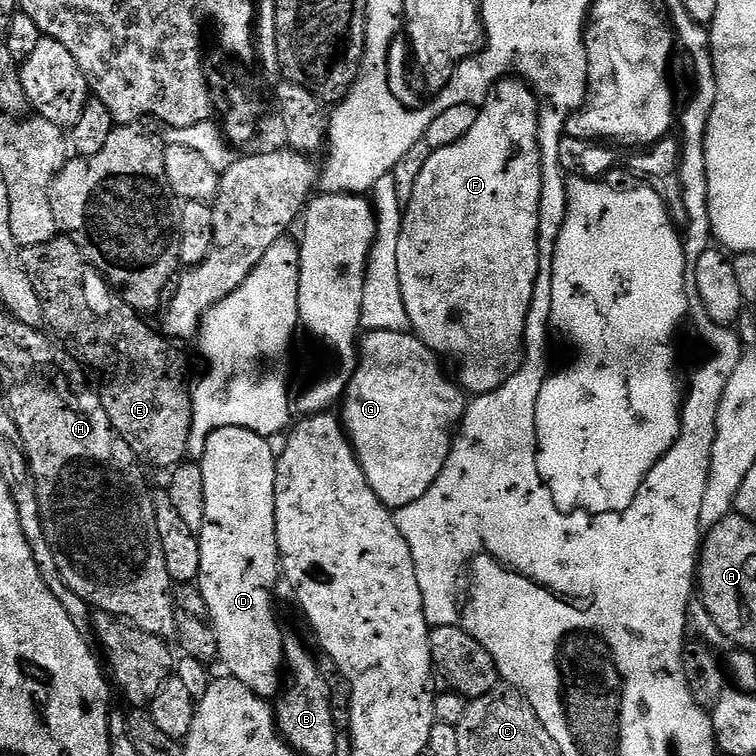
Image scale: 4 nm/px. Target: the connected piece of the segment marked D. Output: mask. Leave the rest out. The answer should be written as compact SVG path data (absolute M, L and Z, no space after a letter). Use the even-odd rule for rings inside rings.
M219 428L218 430L214 430L211 432L207 438L202 441L202 448L204 448L204 457L198 460L200 469L202 470L202 483L206 486L206 506L205 506L205 522L204 525L201 526L198 531L198 535L200 538L200 549L202 550L202 570L200 571L200 578L198 581L198 587L200 589L200 593L202 594L202 598L206 598L206 606L210 610L210 618L212 619L212 625L214 626L214 634L218 638L218 650L220 651L220 655L218 657L219 663L224 663L226 667L227 675L233 676L238 682L242 682L242 686L246 686L251 692L254 693L255 696L262 696L265 698L272 698L277 695L281 691L282 683L280 684L280 672L282 676L282 669L285 667L284 663L284 642L286 639L285 633L280 633L280 628L276 625L276 608L272 605L272 592L271 588L275 586L276 579L279 581L282 576L282 569L280 566L280 551L278 550L278 538L276 537L276 462L278 459L277 453L274 451L272 453L272 448L267 439L262 437L257 432L251 432L246 428Z

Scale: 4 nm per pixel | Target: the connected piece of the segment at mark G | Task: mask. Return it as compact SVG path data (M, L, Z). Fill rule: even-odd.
M365 331L359 337L359 348L360 365L356 373L351 373L342 397L344 431L352 441L352 448L376 497L390 510L410 506L410 502L418 502L418 498L422 498L422 494L434 486L438 474L442 474L442 466L446 466L453 433L466 411L465 389L444 373L445 365L440 357L411 331Z

